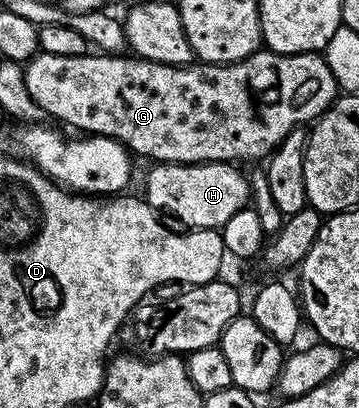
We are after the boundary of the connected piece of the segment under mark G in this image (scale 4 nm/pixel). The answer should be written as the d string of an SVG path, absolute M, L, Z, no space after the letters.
M39 52L25 63L26 83L32 100L41 108L43 115L55 118L53 121L67 122L71 131L81 132L86 136L101 136L103 138L115 138L122 143L127 150L135 155L143 154L151 158L151 163L160 162L229 162L231 164L243 164L242 162L254 162L257 158L269 159L284 139L299 128L313 123L325 110L330 109L335 98L339 97L340 89L337 80L333 78L332 70L326 63L321 53L313 54L276 54L273 52L259 52L248 56L239 62L220 64L219 62L195 61L189 66L169 66L168 64L156 64L137 56L115 56L113 53L87 52L80 56L52 56L45 52Z

